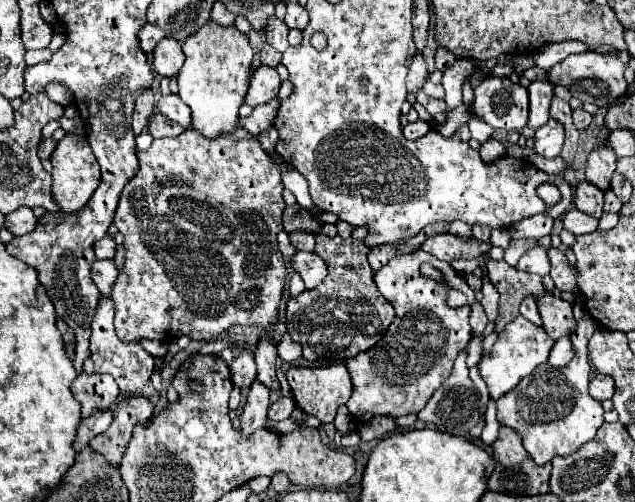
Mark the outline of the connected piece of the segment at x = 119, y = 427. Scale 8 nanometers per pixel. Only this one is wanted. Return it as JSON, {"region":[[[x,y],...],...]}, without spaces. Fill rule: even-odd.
{"region":[[[133,396],[125,398],[117,404],[113,412],[113,424],[99,436],[91,440],[91,448],[97,450],[109,464],[119,468],[121,456],[133,436],[133,428],[137,424],[145,424],[153,416],[153,404],[147,398]]]}

